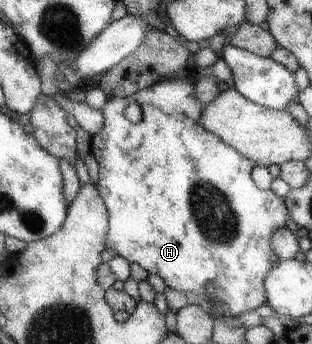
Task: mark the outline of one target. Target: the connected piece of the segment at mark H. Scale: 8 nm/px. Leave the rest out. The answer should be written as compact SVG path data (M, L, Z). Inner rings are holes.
M165 78L163 80L159 80L157 82L154 82L152 85L146 86L145 88L142 88L141 90L138 90L135 92L135 94L131 94L131 96L124 96L123 98L119 97L113 97L108 98L107 102L103 105L103 108L100 110L103 115L103 126L101 126L101 130L99 132L96 132L94 135L90 137L90 152L93 154L97 164L98 164L98 181L95 184L97 187L97 192L99 193L99 196L103 199L103 202L105 204L105 208L108 214L108 229L105 235L105 247L109 248L109 250L113 250L115 255L122 256L127 260L128 263L135 262L135 264L139 264L143 270L146 270L148 273L155 273L159 278L161 278L164 282L164 286L167 286L167 288L173 288L173 290L179 290L179 292L193 292L193 294L200 294L201 298L208 301L208 304L211 304L214 308L214 302L212 300L215 300L218 308L218 305L221 304L221 306L224 306L223 310L229 311L229 314L231 314L233 317L235 315L239 315L243 312L247 312L249 310L253 311L254 308L257 308L259 305L265 303L265 288L263 288L263 278L267 276L267 272L271 270L271 266L275 266L277 262L279 262L280 258L277 257L275 260L273 260L273 251L271 248L269 248L269 236L271 235L271 232L273 230L277 230L277 228L281 228L281 226L285 227L285 222L287 222L287 208L285 208L285 201L283 198L279 198L279 196L276 196L271 189L263 190L259 189L251 179L251 168L255 165L251 160L247 160L245 156L241 156L235 148L231 148L229 144L225 144L219 136L215 136L215 134L211 134L211 132L207 132L203 126L201 126L201 112L203 112L204 105L197 100L195 96L193 96L193 83L191 82L185 82L185 80L177 79L177 78ZM137 102L139 105L139 108L142 112L142 118L137 123L132 123L129 120L125 119L125 116L123 115L123 110L125 106L127 106L129 103ZM216 283L218 288L215 290L212 285Z

